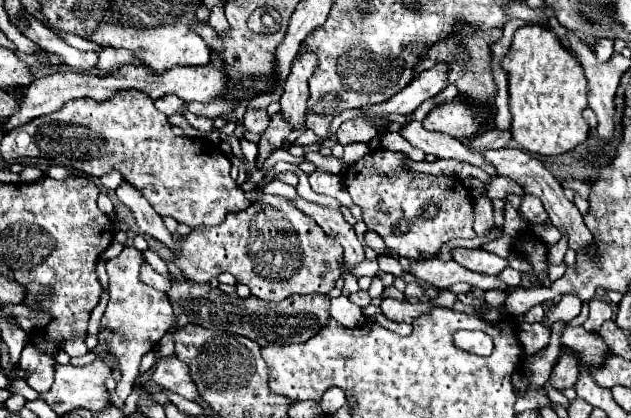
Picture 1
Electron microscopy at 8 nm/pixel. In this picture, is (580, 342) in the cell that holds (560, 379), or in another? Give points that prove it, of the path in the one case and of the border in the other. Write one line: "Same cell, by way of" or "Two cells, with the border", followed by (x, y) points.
Two cells, with the border (569, 352), (576, 352), (577, 356), (581, 357), (581, 362), (583, 362), (585, 367)

